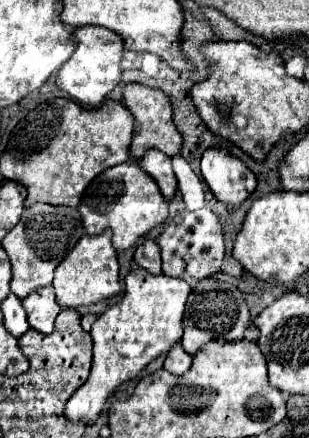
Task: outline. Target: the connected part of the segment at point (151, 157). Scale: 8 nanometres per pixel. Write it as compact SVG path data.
M148 149L142 157L130 157L130 163L132 165L138 165L142 171L146 171L154 181L156 185L160 187L162 195L166 199L172 199L174 193L176 193L176 175L172 171L172 165L170 165L170 157L158 149Z

